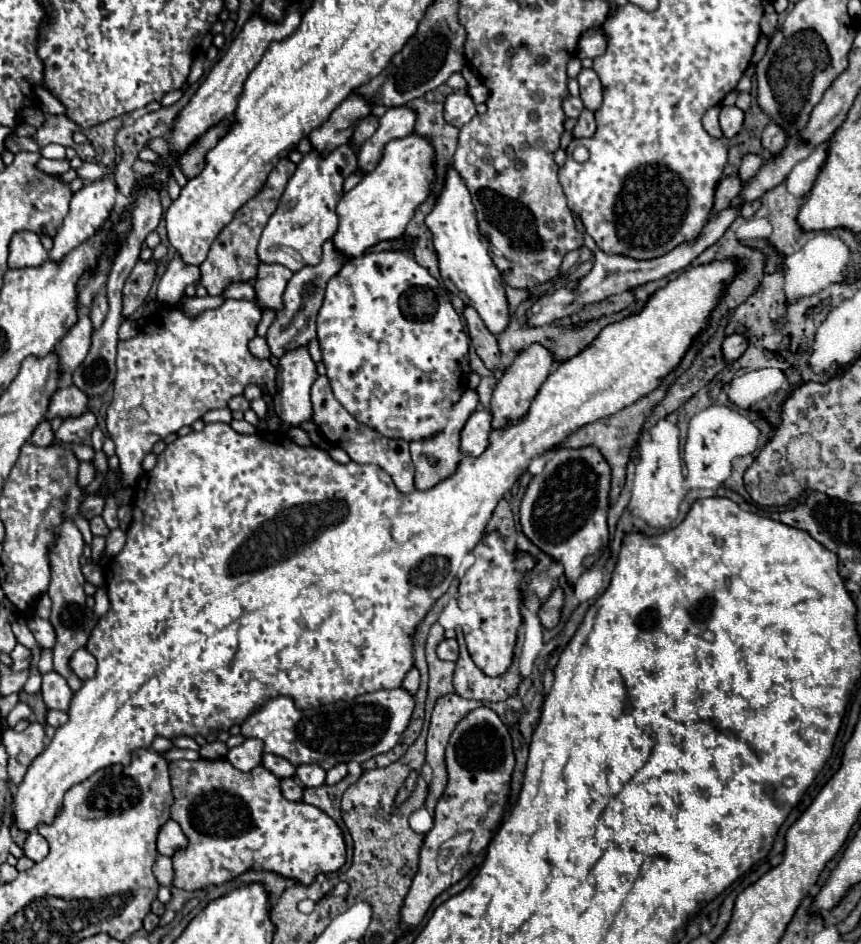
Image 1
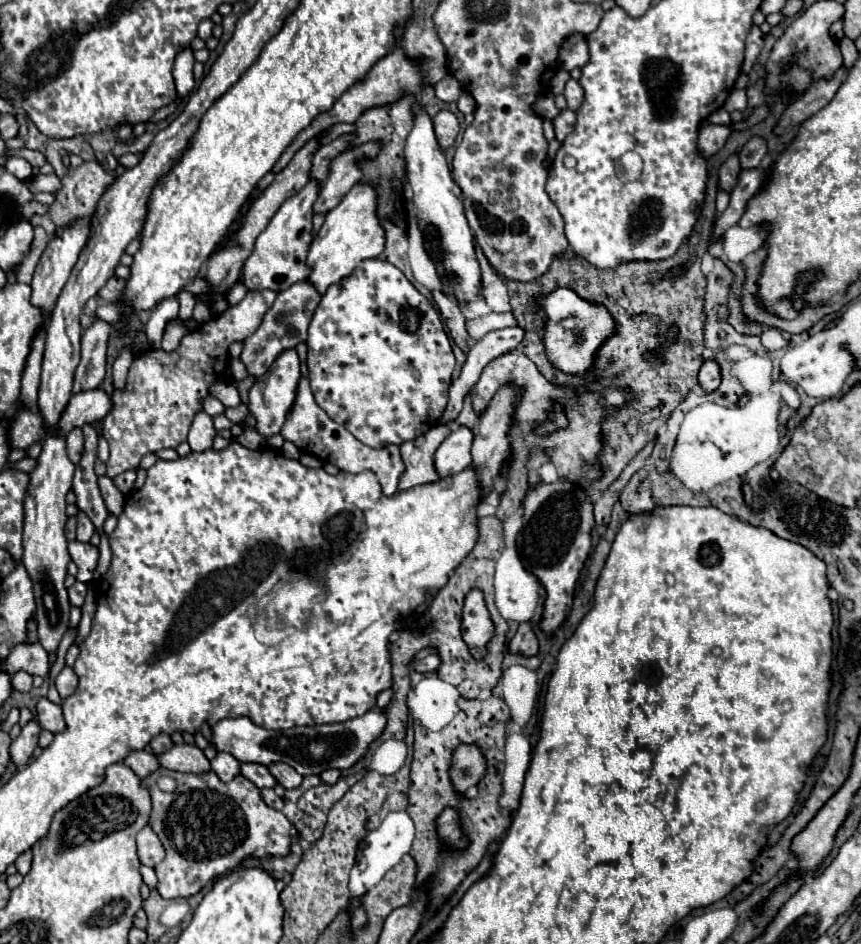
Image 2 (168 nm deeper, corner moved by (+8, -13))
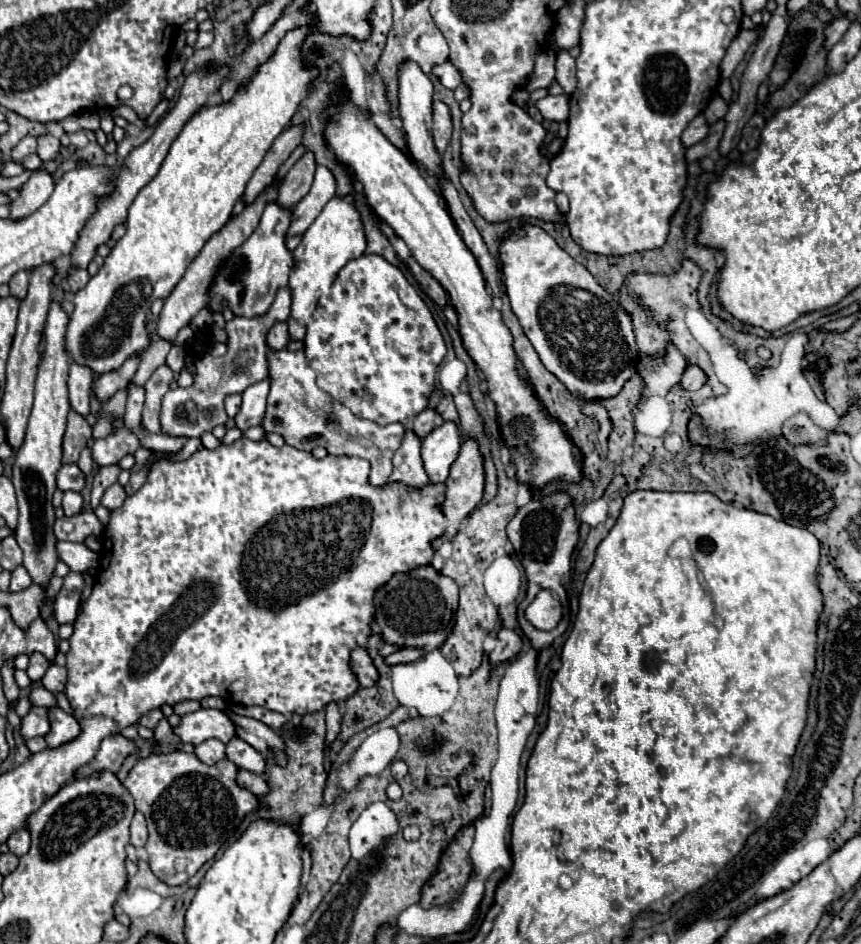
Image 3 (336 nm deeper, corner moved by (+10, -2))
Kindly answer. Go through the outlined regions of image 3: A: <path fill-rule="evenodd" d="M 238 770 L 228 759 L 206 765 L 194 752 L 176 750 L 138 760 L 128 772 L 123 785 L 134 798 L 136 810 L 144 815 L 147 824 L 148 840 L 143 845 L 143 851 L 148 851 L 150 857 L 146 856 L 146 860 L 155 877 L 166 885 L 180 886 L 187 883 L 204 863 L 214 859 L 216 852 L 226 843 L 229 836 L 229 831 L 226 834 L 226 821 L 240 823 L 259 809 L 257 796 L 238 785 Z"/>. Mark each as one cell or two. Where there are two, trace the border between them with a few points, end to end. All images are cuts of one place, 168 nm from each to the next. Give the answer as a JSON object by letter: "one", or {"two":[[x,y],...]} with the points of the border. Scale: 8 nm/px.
{"A":"one"}

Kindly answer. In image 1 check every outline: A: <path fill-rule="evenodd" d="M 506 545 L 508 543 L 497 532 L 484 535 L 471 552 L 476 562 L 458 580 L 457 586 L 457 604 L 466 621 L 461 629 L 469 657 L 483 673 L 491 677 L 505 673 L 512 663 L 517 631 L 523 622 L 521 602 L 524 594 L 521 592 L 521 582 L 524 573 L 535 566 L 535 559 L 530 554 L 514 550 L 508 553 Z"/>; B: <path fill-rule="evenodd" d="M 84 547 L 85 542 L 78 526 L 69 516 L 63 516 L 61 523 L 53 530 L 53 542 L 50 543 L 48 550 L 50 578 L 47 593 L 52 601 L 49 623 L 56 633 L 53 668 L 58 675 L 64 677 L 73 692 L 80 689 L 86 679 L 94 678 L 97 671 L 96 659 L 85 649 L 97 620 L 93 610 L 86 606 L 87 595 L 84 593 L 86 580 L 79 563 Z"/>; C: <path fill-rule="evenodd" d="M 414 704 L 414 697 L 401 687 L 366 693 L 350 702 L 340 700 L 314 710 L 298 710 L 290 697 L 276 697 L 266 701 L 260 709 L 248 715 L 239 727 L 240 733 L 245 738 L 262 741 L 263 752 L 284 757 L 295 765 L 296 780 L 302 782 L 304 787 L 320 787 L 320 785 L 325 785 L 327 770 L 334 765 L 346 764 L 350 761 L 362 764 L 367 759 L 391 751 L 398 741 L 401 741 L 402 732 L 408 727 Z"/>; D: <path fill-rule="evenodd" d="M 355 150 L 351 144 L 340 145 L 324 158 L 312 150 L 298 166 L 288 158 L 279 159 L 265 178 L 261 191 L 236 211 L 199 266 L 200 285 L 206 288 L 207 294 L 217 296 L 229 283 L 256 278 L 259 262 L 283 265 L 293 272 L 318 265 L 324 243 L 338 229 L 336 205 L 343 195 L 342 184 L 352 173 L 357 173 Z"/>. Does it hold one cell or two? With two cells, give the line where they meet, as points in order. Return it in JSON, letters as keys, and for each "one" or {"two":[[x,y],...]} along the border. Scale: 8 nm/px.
{"A":"one","B":{"two":[[84,648],[78,648],[68,661],[71,671],[82,682]]},"C":{"two":[[296,766],[302,763],[315,763],[326,770]]},"D":{"two":[[297,166],[260,233],[256,245],[256,256],[259,261]]}}

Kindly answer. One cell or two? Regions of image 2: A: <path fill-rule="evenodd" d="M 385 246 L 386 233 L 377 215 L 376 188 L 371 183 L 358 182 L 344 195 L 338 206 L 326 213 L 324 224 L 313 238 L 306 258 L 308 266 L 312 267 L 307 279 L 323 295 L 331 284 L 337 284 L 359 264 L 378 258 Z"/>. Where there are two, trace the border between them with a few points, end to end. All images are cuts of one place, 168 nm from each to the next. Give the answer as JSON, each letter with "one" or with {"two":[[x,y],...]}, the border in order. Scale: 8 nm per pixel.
{"A":"one"}

